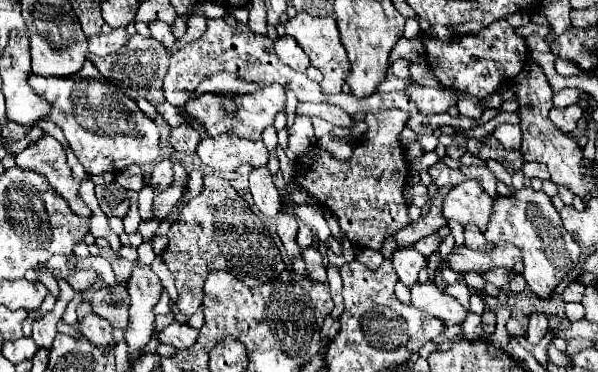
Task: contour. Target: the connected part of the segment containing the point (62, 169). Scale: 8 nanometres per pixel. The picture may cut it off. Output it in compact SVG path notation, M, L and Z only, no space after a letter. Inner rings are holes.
M44 134L32 144L28 144L28 148L16 156L16 166L46 176L50 186L56 188L56 192L68 200L72 212L84 218L92 216L90 208L78 198L80 182L70 176L70 168L66 164L66 152L56 138Z

